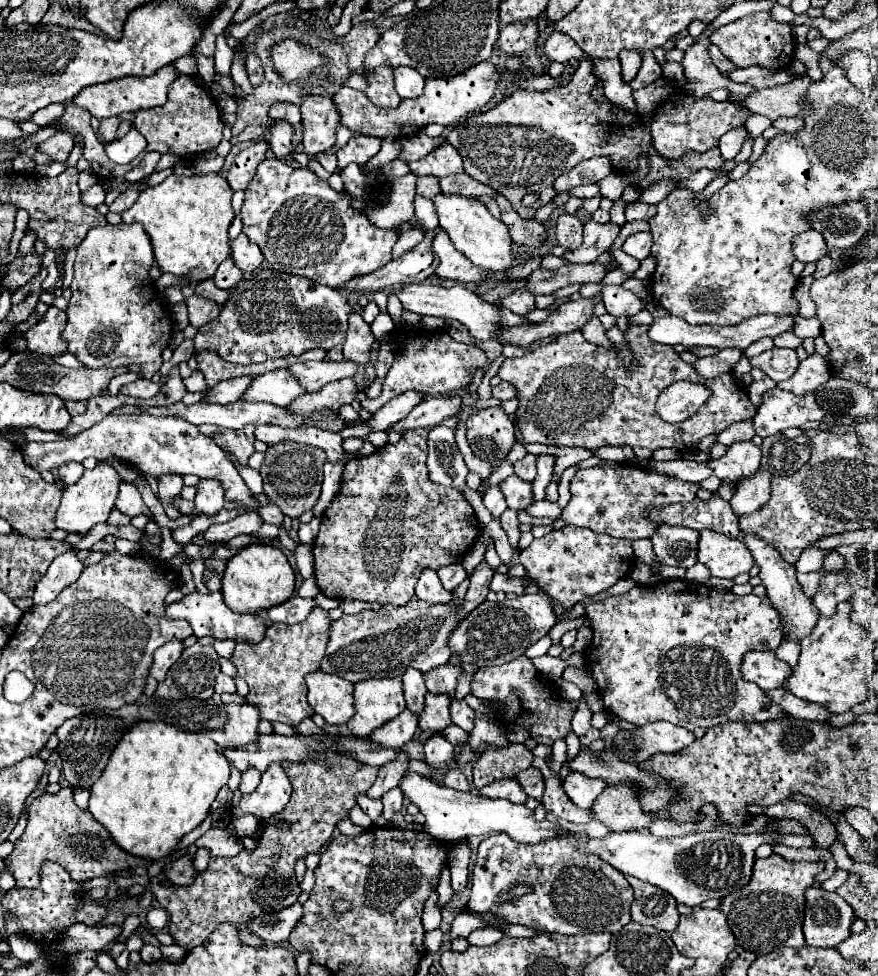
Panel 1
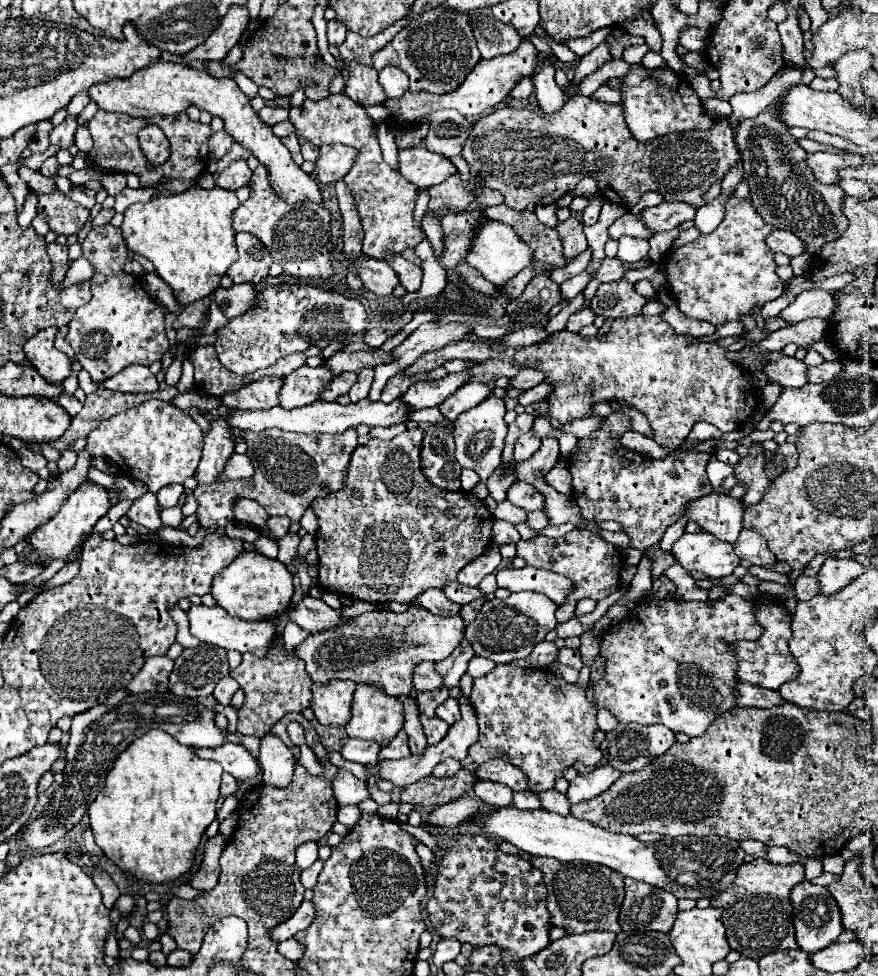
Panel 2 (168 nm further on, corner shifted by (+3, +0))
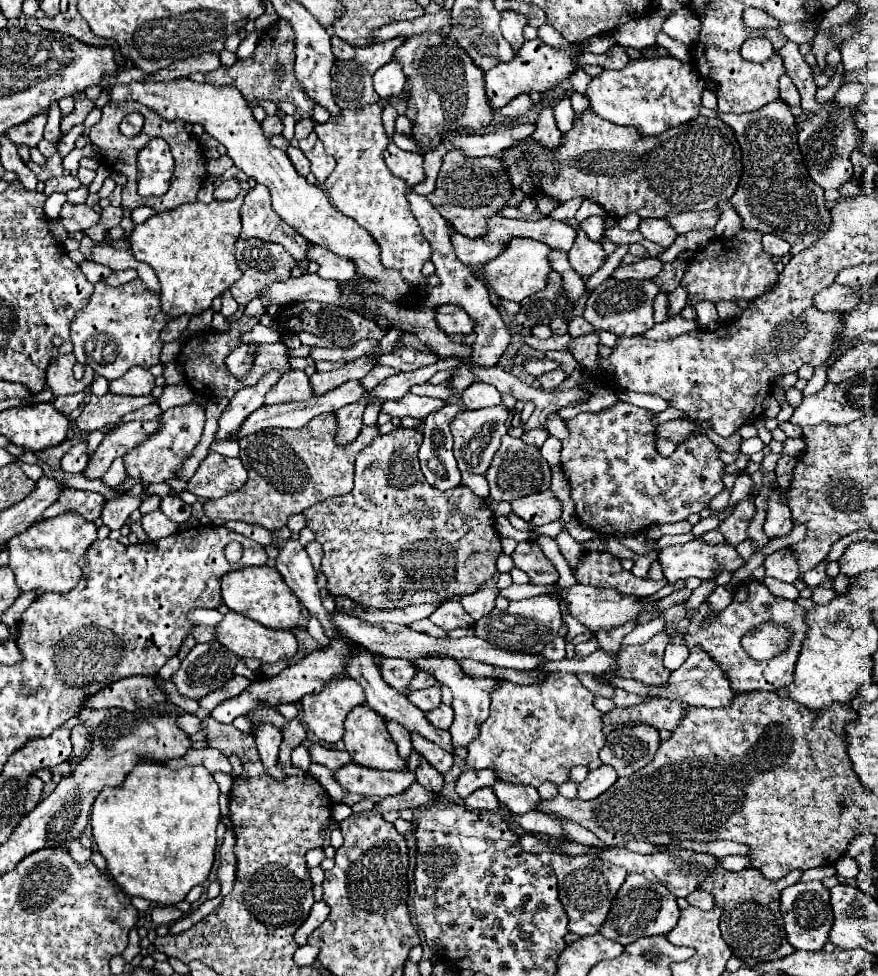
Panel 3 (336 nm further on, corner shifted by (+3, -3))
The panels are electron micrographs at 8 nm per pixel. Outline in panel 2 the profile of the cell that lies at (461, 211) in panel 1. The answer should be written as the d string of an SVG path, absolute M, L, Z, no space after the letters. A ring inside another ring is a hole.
M486 220L484 224L478 226L476 238L472 242L472 252L468 254L466 262L472 268L476 268L488 282L492 282L496 286L504 286L520 270L524 270L526 266L530 266L532 258L534 258L534 254L532 254L530 246L512 230L512 226L496 222L496 220Z

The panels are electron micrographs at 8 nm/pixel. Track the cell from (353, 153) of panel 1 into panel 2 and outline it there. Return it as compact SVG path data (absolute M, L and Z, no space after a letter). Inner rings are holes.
M330 144L320 146L320 156L316 160L316 178L320 184L336 184L340 178L344 178L344 172L352 166L352 148L344 144Z

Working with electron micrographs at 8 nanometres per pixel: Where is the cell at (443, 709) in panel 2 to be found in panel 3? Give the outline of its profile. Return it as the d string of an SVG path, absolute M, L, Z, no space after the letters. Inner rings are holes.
M440 705L440 707L436 707L434 711L426 713L426 717L428 717L428 721L430 721L434 727L448 729L448 727L452 725L454 711L452 711L452 707L448 707L448 705Z

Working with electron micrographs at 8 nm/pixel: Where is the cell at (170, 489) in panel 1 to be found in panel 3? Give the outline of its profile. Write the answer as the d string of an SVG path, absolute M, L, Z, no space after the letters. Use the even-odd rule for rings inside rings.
M172 495L164 497L162 503L160 503L160 509L168 519L172 519L176 523L190 519L190 505L184 503L180 497L172 497Z

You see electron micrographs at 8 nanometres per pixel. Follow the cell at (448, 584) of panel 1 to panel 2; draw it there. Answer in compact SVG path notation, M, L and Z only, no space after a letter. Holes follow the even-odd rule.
M452 582L452 584L446 584L444 586L444 594L452 600L452 602L458 602L458 604L470 604L474 600L484 600L486 594L482 590L474 592L474 588L468 588L468 586L462 586L458 582Z

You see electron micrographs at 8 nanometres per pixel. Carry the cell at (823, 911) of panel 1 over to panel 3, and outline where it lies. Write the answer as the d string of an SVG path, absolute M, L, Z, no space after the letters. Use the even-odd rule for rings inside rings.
M820 881L810 883L796 883L782 891L780 909L784 915L784 929L788 935L788 943L794 949L806 949L806 951L822 951L824 943L828 941L828 933L834 923L834 915L830 909L830 893Z

